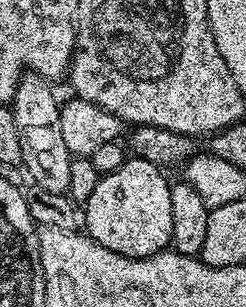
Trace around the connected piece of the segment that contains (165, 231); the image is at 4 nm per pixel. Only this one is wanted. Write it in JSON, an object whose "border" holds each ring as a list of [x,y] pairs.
{"border":[[[128,158],[113,173],[100,178],[85,205],[85,231],[92,239],[130,259],[144,259],[171,247],[173,205],[171,183],[154,163]]]}

